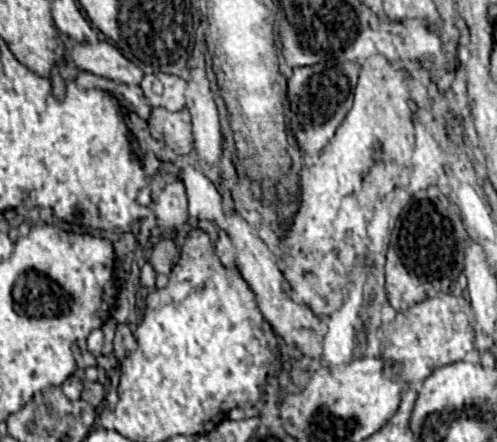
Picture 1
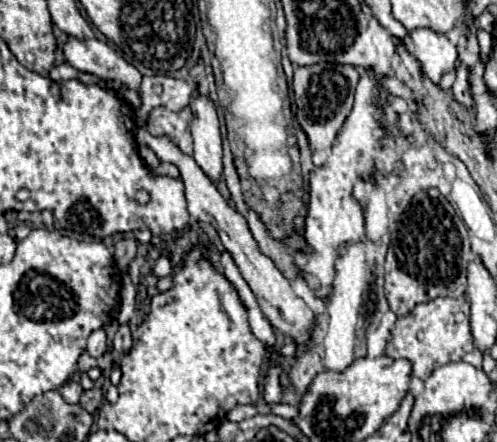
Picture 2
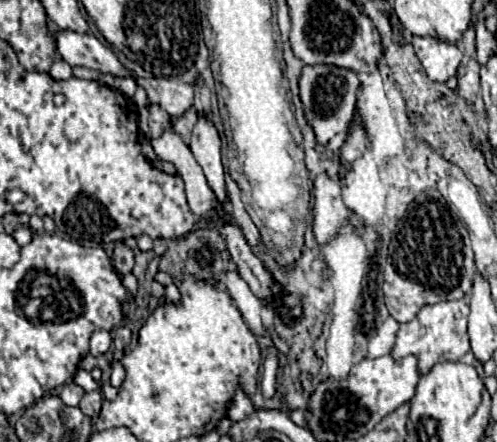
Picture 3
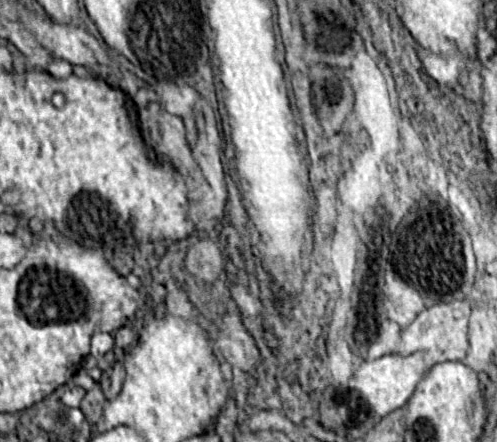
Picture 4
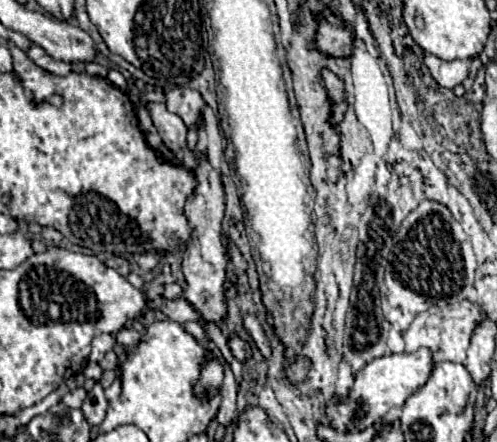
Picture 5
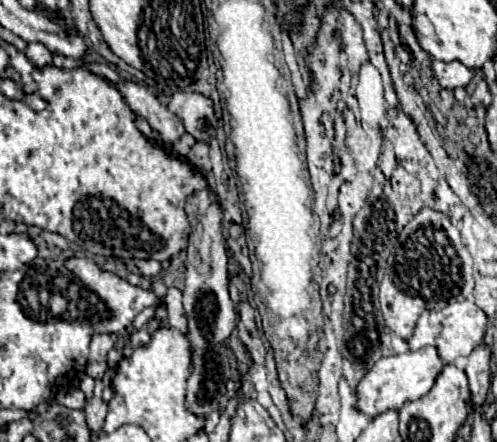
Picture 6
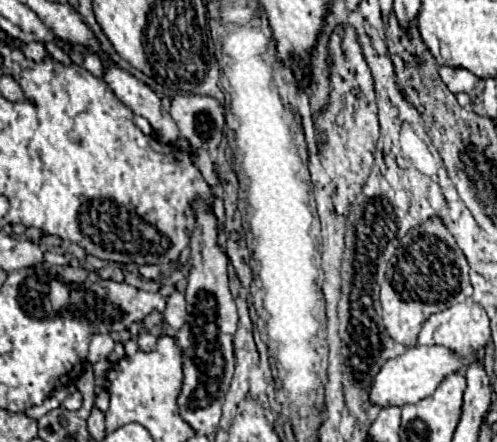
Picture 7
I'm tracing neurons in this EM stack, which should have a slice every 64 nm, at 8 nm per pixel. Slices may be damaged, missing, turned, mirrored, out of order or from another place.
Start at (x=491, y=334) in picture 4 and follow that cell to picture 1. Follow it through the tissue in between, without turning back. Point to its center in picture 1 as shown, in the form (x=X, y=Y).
(x=482, y=285)

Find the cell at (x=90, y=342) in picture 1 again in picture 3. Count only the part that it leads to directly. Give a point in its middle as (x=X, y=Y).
(x=101, y=342)

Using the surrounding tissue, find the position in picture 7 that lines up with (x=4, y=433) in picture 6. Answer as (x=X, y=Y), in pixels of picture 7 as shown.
(x=4, y=433)

